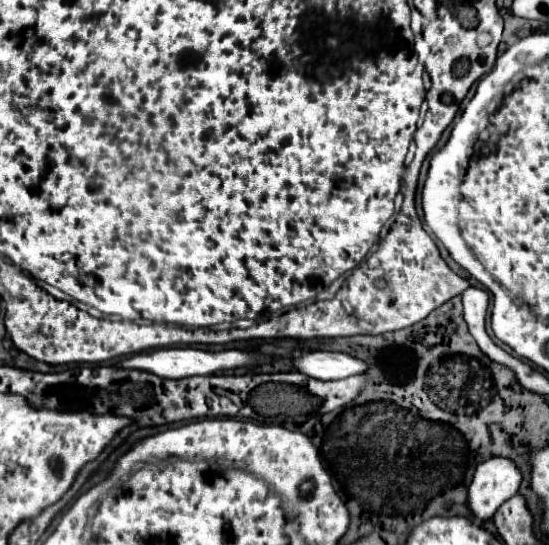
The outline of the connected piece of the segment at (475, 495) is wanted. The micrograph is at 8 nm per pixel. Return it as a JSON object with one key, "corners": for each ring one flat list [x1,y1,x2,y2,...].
{"corners":[[490,458,482,462,468,488,468,506,476,520,486,522,510,500,522,482,520,470,508,458]]}

